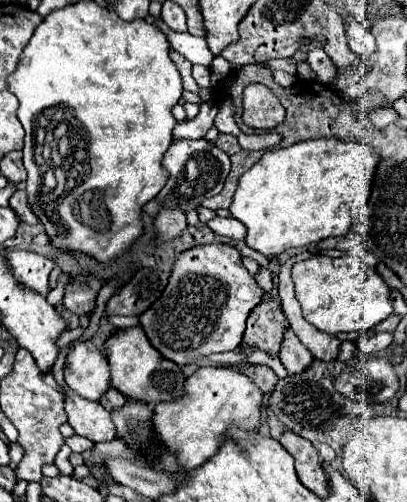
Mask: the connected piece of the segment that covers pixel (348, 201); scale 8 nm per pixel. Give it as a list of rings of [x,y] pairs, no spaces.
[[[335,137],[307,139],[285,149],[265,151],[263,157],[239,177],[229,211],[245,223],[247,245],[267,257],[329,237],[334,241],[330,249],[341,249],[375,267],[379,260],[363,243],[371,244],[373,239],[367,203],[379,161],[381,157],[371,145],[339,141]]]

